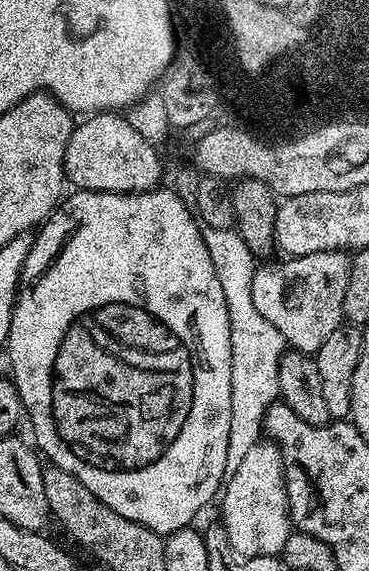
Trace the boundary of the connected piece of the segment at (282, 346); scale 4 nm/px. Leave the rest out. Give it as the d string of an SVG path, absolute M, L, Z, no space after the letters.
M202 223L201 229L208 257L212 257L212 269L216 269L220 289L224 289L232 337L232 425L228 425L228 461L224 461L222 478L225 484L232 481L248 449L260 441L264 413L279 398L280 361L288 344L280 329L276 329L276 325L256 309L256 301L252 301L256 257L248 249L244 237L240 237L237 230L212 229L207 223Z

